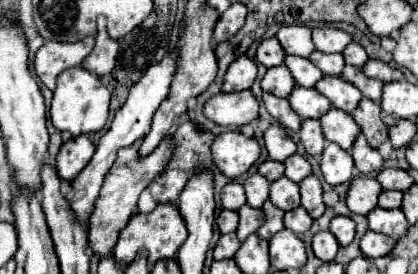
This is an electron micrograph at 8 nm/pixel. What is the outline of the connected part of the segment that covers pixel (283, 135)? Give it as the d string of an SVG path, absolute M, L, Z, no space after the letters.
M279 124L269 126L265 130L263 140L265 140L265 148L267 148L271 160L283 162L283 160L287 160L289 156L293 156L297 152L295 142L289 138L289 134L285 132L285 128L279 126Z

